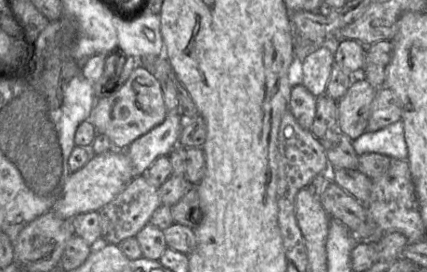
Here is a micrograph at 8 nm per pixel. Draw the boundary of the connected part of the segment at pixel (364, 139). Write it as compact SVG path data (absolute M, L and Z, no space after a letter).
M401 120L374 132L364 132L352 142L352 145L358 156L377 153L392 159L407 160L408 157L404 125Z

